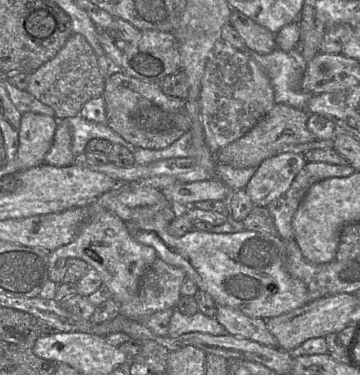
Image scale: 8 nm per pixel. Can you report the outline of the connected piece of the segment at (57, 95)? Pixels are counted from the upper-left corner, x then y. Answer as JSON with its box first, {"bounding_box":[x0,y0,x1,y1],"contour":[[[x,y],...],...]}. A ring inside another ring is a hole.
{"bounding_box":[27,33,106,120],"contour":[[[73,33],[60,51],[50,60],[42,64],[30,74],[27,91],[43,104],[51,107],[58,120],[73,117],[80,114],[82,106],[90,99],[101,96],[104,91],[106,78],[100,71],[97,57],[93,48],[85,37],[78,33]]]}

